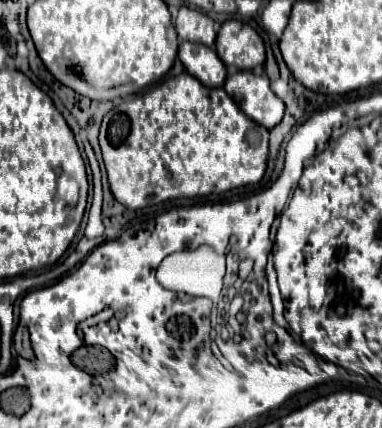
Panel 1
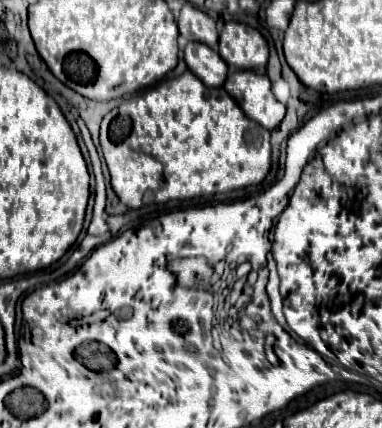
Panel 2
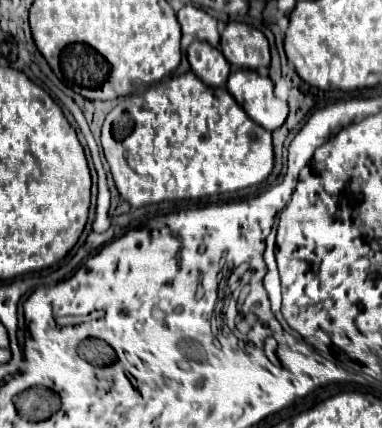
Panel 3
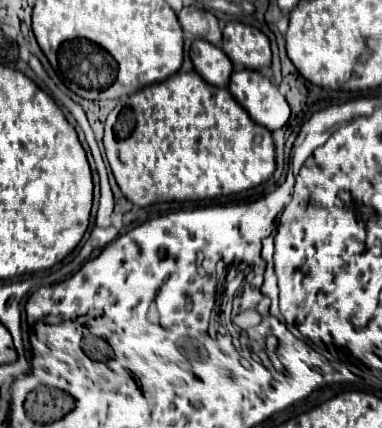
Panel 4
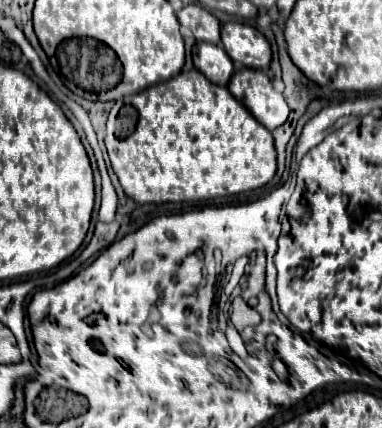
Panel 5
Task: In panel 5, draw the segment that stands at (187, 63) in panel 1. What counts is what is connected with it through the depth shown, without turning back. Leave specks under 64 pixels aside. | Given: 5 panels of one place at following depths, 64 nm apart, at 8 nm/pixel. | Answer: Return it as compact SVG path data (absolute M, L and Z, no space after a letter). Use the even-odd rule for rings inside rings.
M196 42L194 50L192 50L192 60L194 60L196 70L204 72L204 76L208 76L208 80L212 80L212 84L226 86L234 74L232 60L228 60L228 54L224 52L224 48L216 46L216 44Z

